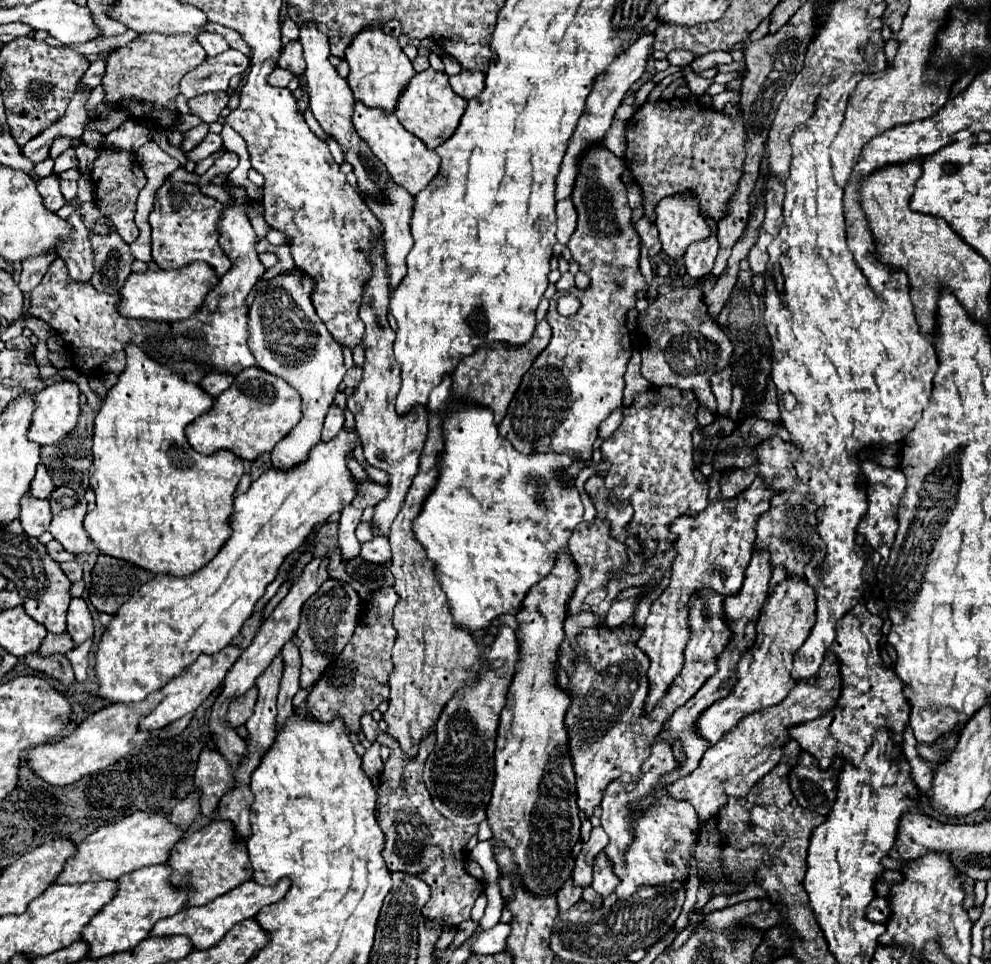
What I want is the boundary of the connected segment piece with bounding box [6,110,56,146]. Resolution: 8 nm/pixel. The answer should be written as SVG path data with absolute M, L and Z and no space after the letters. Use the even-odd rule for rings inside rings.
M8 110L8 126L10 134L18 142L18 146L24 146L30 138L34 138L38 132L42 132L48 124L56 120L56 112L46 112L46 114L16 114Z

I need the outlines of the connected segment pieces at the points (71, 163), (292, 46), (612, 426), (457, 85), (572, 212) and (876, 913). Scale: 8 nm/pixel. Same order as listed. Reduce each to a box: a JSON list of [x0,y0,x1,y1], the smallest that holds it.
[[54,148,78,174],[278,40,306,76],[600,408,622,438],[450,70,484,100],[556,198,576,244],[868,898,892,924]]

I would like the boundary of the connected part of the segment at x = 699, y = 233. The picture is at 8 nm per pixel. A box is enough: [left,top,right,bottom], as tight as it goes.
[656,192,710,258]

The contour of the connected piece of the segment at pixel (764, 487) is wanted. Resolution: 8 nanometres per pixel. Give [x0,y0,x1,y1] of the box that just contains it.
[638,448,776,708]

